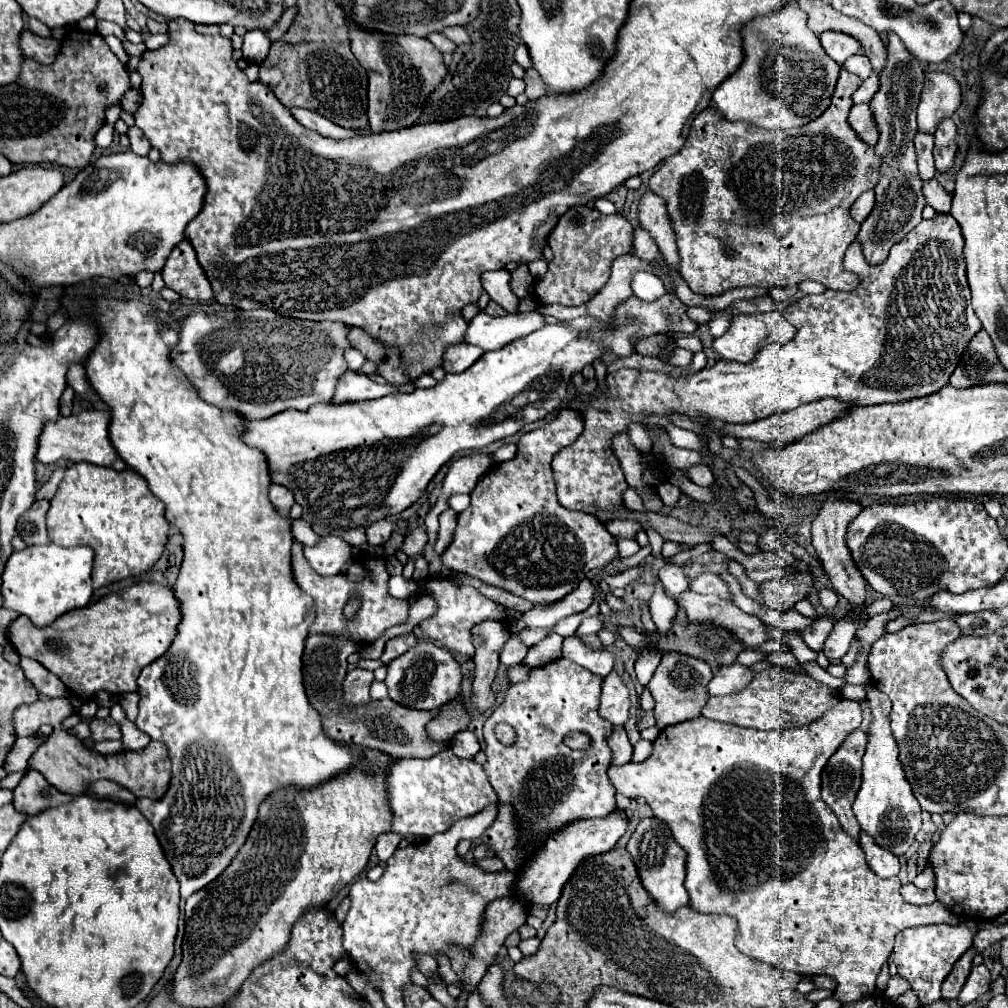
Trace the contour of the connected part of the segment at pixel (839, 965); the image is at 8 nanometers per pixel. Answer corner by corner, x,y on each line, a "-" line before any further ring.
846,699
836,703
836,707
828,709
828,713
824,713
824,717
820,717
808,725
794,727
790,731
758,731
758,729
750,729
750,727
738,727
738,725
730,725
730,723
712,721
712,719
706,719
700,715
696,719
676,723
672,727
662,729
660,735
656,737
656,741
652,743
654,751
646,761
626,763
620,767
610,765
610,769
608,769
608,775
610,775
614,789
620,791
622,795
630,797
630,799
634,799
638,795
644,797
646,803
650,805
654,817
668,823
668,827
672,829
672,833
676,837
676,843
688,853
686,883
684,885
686,885
686,891
690,893
690,907
700,911
700,913
732,915
738,921
736,947
742,953
746,953
758,961
764,961
764,963
774,965
774,967
784,969
784,971
794,971
798,975
828,975
828,977
836,979
838,989
834,991
834,995
842,1003
852,1003
852,1001
864,999
864,997
870,997
874,993
880,967
888,961
888,955
892,953
894,937
902,929
918,927
918,925
958,925
960,923
960,919
952,911
948,911
948,907
944,907
940,901
936,901
932,905
924,905
924,907
914,907
914,905
906,903
900,895
900,879
898,877
882,879
876,873
872,873
872,869
868,867
868,863
864,859
860,843
854,837
846,835
836,813
820,797
820,775
822,775
826,761
834,755
834,751
840,747
840,743
846,739
846,735
860,727
860,721
862,721
860,703
846,701

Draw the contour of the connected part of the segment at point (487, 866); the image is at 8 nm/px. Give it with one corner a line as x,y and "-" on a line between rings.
496,856
475,861
474,863
487,872
498,872
505,869
503,862

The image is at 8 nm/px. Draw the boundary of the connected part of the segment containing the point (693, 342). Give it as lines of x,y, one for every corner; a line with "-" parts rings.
694,335
691,337
685,336
676,340
676,345
678,347
692,351
693,353
703,350
703,345
701,341

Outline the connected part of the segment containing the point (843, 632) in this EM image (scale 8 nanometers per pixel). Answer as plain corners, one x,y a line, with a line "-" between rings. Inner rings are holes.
840,623
834,625
832,633
828,635
828,639
824,641
824,653
828,659
840,659
848,653
850,643
856,635
856,627
852,623

